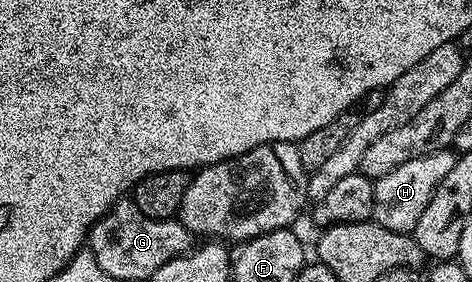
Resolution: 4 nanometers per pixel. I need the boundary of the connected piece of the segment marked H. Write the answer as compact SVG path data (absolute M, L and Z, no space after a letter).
M450 148L433 150L431 154L408 160L408 164L400 164L400 168L392 168L392 172L377 179L374 182L373 221L401 234L413 231L416 220L420 220L424 208L428 208L428 200L432 200L435 186L452 172L455 157L455 151Z

